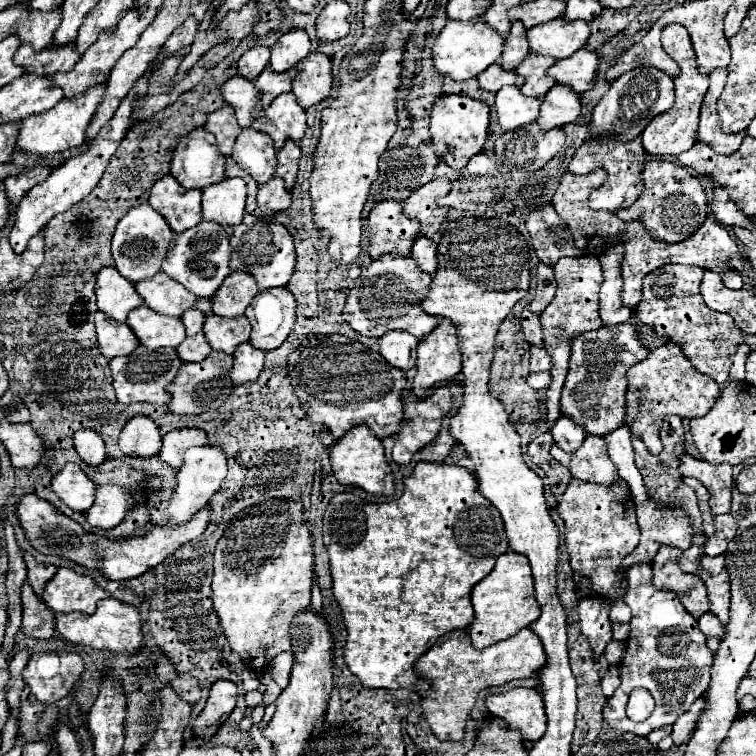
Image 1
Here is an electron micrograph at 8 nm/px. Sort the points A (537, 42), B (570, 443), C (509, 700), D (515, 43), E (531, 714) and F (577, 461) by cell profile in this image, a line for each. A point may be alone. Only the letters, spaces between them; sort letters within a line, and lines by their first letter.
A
B
C E
D
F

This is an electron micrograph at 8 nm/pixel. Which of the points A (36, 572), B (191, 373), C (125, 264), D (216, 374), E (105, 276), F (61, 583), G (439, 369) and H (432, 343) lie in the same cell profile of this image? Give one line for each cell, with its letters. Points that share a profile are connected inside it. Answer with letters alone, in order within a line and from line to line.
A
B D
C
E
F
G H

